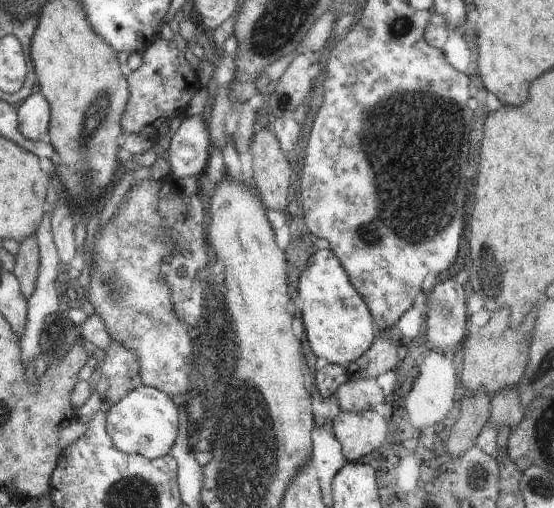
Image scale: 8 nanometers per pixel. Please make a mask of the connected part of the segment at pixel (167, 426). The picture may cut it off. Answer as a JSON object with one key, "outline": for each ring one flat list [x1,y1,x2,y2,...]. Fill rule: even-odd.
{"outline":[[145,385,129,392,122,400,112,403,106,413,106,420,107,433,116,448,123,453,142,455,149,459,170,453,181,425,179,408,171,396]]}

